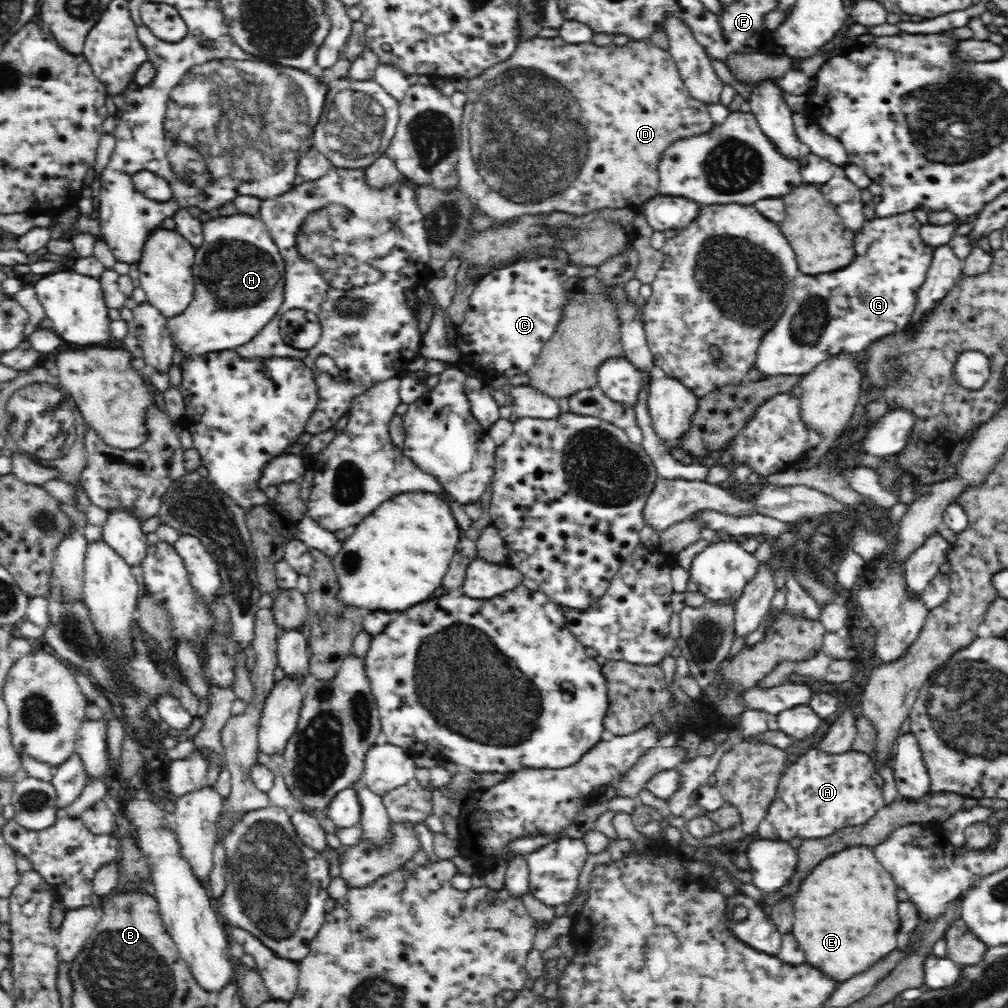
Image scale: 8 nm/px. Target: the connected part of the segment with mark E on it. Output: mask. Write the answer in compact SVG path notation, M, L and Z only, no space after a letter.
M852 845L827 855L803 879L792 899L794 922L791 933L805 952L806 962L840 982L866 970L897 944L897 899L899 887L882 866L872 847Z

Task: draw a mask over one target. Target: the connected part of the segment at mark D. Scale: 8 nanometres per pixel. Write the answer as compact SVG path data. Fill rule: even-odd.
M536 36L522 39L516 43L515 51L504 62L494 64L494 66L486 68L482 74L468 79L465 95L467 101L463 108L459 128L461 137L459 138L457 175L459 176L458 189L473 206L473 213L465 226L467 236L472 236L476 232L488 231L496 224L529 214L562 212L583 218L586 213L596 212L602 208L639 208L647 199L657 195L659 179L657 160L667 144L679 138L705 133L715 125L710 118L708 104L690 94L679 74L674 57L668 50L655 45L651 39L642 42L628 41L622 46L616 46L614 43L599 46L592 42L568 44L560 37Z

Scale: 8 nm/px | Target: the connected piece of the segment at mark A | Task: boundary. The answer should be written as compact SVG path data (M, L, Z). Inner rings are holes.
M811 749L800 756L796 762L782 774L778 791L768 815L760 822L757 832L761 839L790 841L795 838L822 838L846 828L846 826L864 825L880 808L885 806L883 787L885 782L876 772L869 756L850 750L843 754L828 754L822 750Z

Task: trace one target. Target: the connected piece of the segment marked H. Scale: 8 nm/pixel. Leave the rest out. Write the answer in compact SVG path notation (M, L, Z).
M234 214L204 224L204 244L196 248L194 301L181 316L168 318L174 350L183 356L232 350L246 345L281 310L285 263L262 220Z

